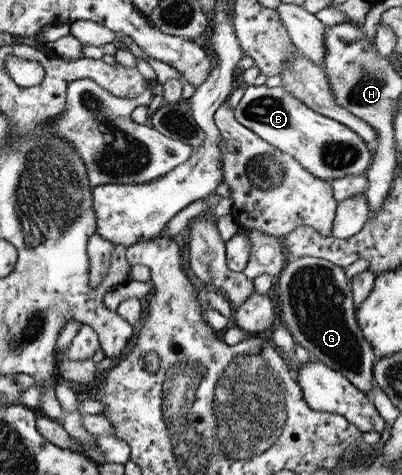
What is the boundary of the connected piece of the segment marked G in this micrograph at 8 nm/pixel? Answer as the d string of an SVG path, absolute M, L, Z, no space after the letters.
M314 257L286 259L286 264L279 276L275 278L274 289L277 293L278 302L281 306L281 318L285 327L294 339L294 342L305 348L317 362L321 362L343 375L370 400L370 391L374 381L371 374L375 354L371 350L365 338L360 334L355 323L355 306L352 305L352 295L349 284L345 281L343 268L328 262L327 260Z

